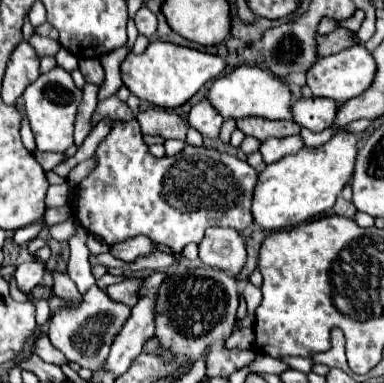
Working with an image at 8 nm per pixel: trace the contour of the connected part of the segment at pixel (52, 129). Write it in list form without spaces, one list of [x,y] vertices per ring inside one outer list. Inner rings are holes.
[[[59,66],[41,74],[23,92],[25,114],[29,118],[37,150],[41,152],[65,152],[73,144],[73,126],[77,118],[79,104],[83,100],[83,90],[75,86],[71,74]]]

